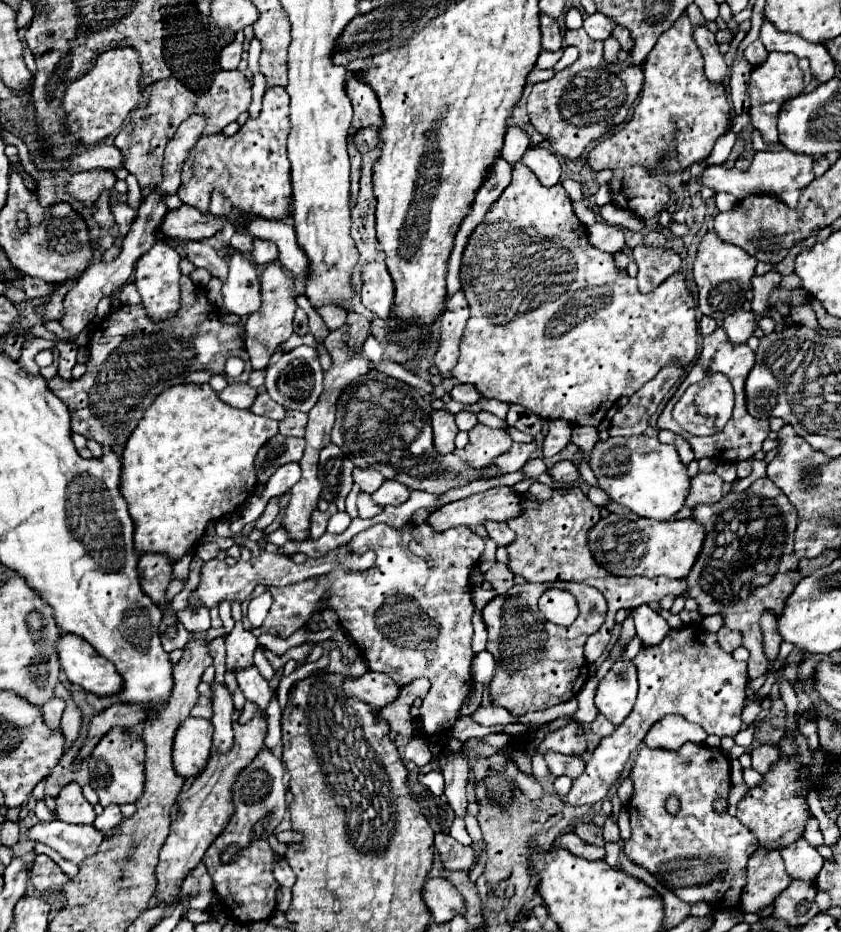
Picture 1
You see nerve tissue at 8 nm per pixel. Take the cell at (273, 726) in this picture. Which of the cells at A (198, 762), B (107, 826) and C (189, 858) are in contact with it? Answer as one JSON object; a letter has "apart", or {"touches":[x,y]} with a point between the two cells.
{"A":"apart","B":"apart","C":{"touches":[266,727]}}

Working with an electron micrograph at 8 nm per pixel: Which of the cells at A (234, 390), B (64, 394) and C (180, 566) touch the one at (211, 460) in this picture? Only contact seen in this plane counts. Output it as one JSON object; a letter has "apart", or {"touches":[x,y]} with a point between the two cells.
{"A":{"touches":[230,404]},"B":{"touches":[148,407]},"C":{"touches":[184,553]}}

